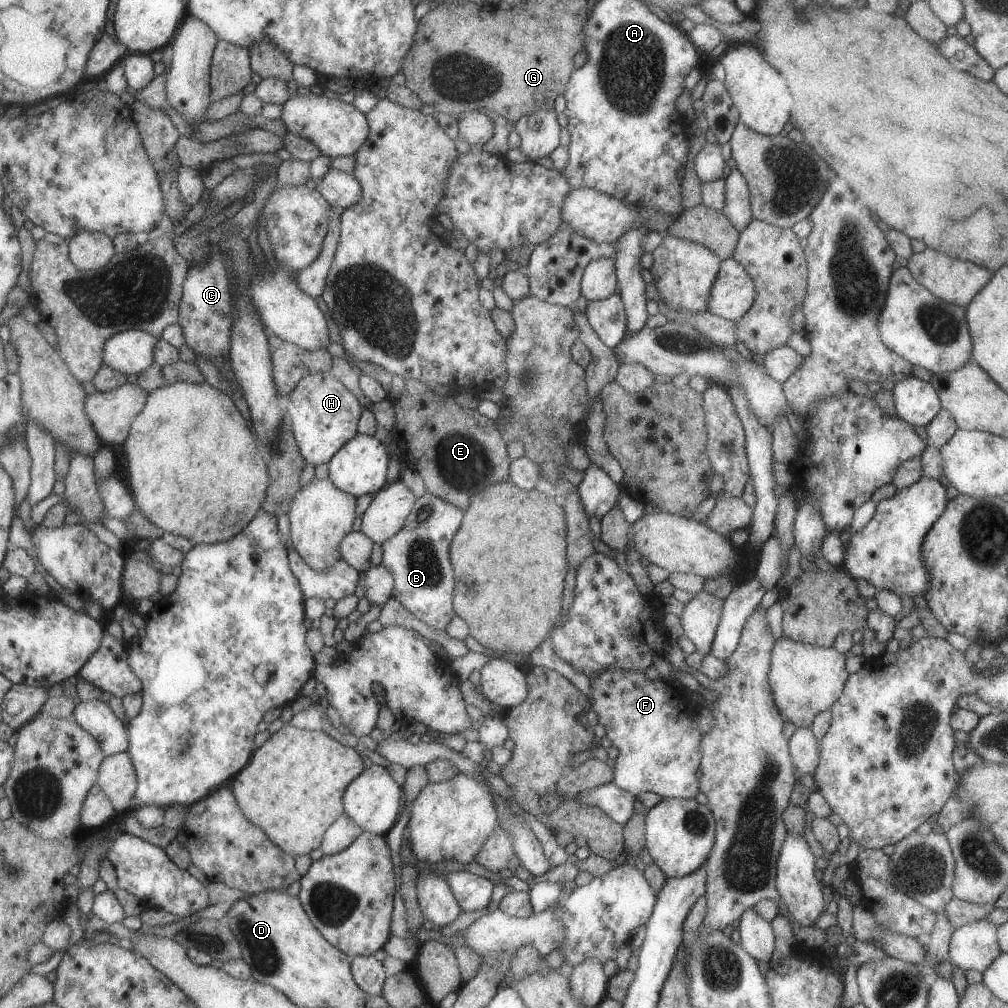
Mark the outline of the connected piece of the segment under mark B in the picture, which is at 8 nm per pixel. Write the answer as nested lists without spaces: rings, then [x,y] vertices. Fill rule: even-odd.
[[[425,492],[415,499],[401,530],[380,544],[381,564],[393,577],[390,596],[417,620],[438,631],[443,631],[455,615],[452,607],[453,569],[448,550],[463,515],[461,509]]]

